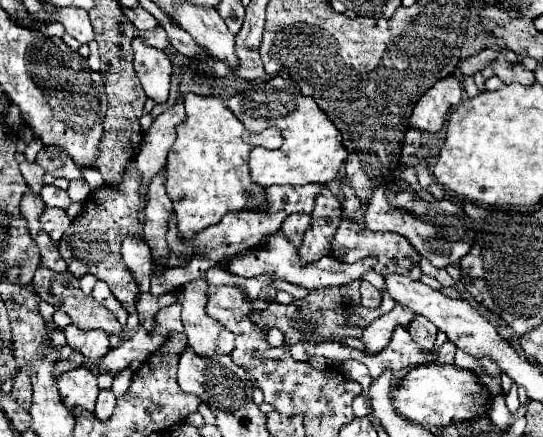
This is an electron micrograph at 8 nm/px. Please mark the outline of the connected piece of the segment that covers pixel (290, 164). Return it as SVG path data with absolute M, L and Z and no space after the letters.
M270 78L250 90L234 94L226 100L226 104L248 130L276 126L282 132L282 148L254 148L250 152L250 176L256 184L264 188L274 184L326 184L340 172L340 166L348 156L340 130L332 124L332 120L328 120L328 116L324 116L324 112L320 112L320 108L316 108L314 100L308 100L284 78Z

